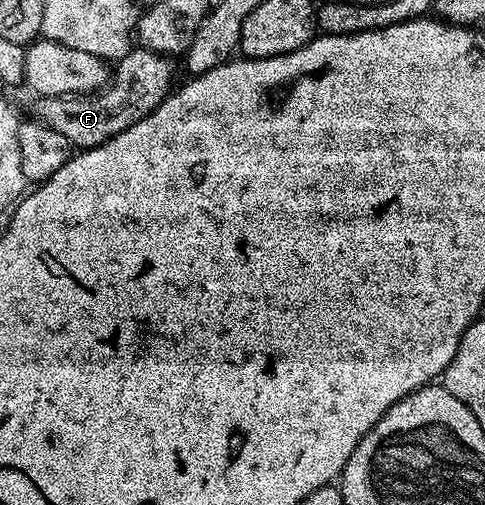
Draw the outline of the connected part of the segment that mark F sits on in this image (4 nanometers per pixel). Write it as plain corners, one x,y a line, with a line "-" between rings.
134,48
126,56
122,56
110,74
108,85
90,94
64,94
35,99
32,110
35,121
62,132
73,147
90,150
92,147
118,136
118,132
126,132
138,120
150,116
154,108
163,104
174,89
172,81
176,78
176,66
171,57
159,54
157,50

